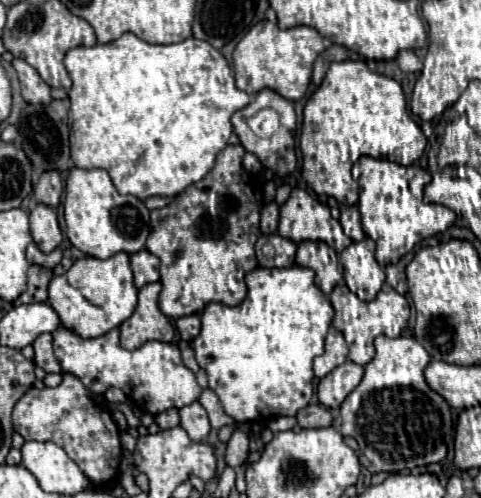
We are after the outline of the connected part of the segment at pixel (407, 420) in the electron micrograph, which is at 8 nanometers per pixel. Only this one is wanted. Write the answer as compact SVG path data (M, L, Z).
M382 335L376 337L374 345L376 357L364 367L360 385L344 399L340 415L334 419L336 431L358 441L370 461L372 475L440 463L454 441L454 427L448 403L424 381L430 355L414 337L390 339Z

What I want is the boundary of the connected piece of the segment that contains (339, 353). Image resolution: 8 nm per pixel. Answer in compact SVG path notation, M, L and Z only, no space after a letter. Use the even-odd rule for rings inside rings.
M330 327L326 335L326 351L314 359L316 377L324 377L326 373L342 365L346 359L348 359L348 345L344 341L344 335L334 327Z

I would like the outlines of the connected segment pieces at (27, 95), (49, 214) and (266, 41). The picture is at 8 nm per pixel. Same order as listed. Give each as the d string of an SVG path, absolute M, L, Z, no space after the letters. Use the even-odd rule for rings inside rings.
M14 59L12 65L18 71L18 79L20 79L20 89L22 89L24 101L26 103L48 105L52 101L50 87L40 79L38 71L34 67L30 67L24 59Z
M36 205L30 211L30 233L42 253L50 253L62 243L62 231L58 227L56 211L46 205Z
M270 21L256 23L236 45L234 49L234 79L236 87L248 95L256 95L262 89L272 89L280 93L284 99L298 101L304 97L310 77L312 77L312 63L324 51L322 35L312 27L292 27L292 29L278 29L278 25Z

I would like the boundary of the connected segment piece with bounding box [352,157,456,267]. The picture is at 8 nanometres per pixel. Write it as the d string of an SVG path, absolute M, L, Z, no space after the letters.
M360 157L356 163L360 165L354 164L352 177L360 185L358 211L362 215L364 233L376 243L376 261L380 267L398 263L398 259L412 251L416 243L446 231L454 223L454 211L422 201L424 187L432 181L428 171L422 171L418 165L402 167L398 163L372 157Z

